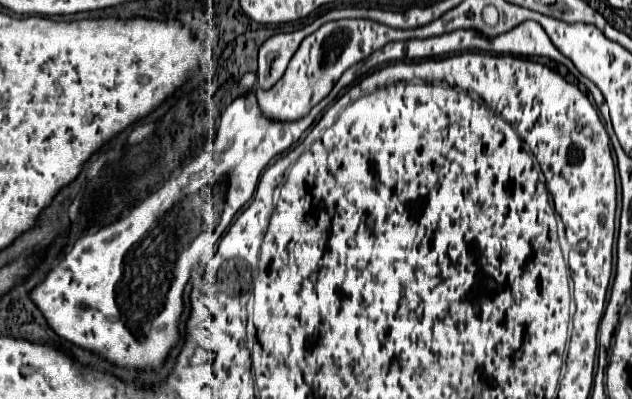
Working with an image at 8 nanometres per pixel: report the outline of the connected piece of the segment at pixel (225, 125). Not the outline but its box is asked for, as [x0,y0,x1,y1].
[30,22,576,368]

